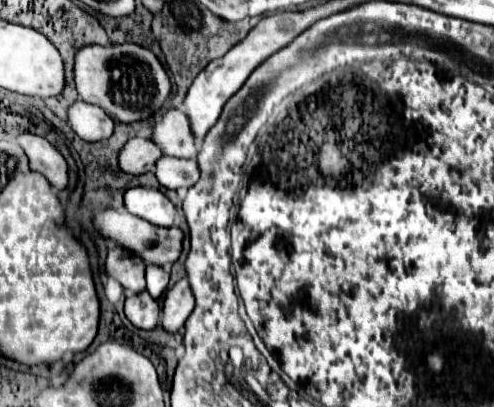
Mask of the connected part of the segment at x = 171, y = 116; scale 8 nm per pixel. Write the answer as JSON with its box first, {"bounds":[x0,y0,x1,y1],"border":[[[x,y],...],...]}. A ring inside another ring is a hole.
{"bounds":[149,110,197,158],"border":[[[167,110],[163,118],[157,118],[151,126],[149,140],[161,148],[165,156],[195,158],[197,146],[193,134],[189,134],[189,122],[181,110]]]}

